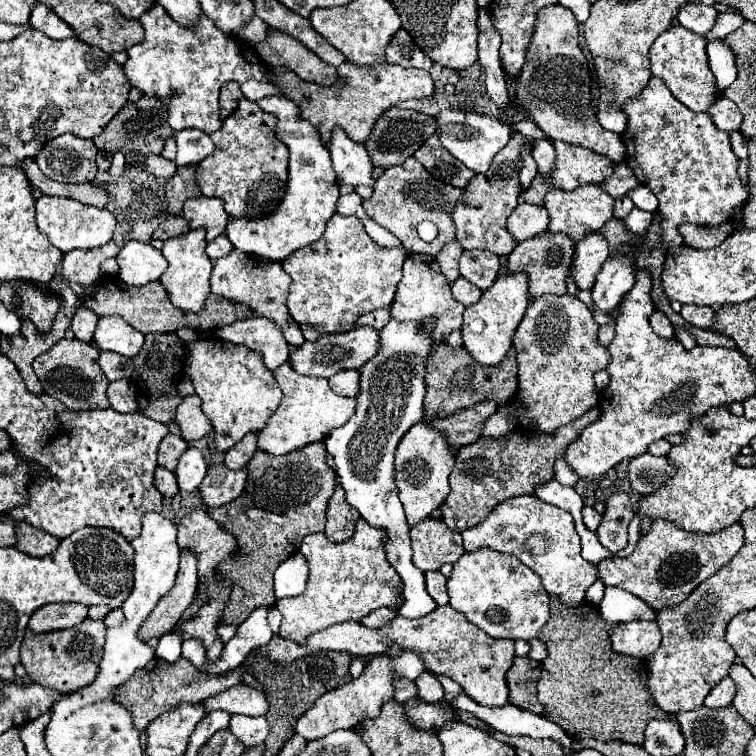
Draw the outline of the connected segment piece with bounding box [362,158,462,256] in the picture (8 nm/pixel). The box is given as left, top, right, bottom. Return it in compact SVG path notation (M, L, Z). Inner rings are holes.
M408 158L404 164L384 170L384 174L376 180L376 188L374 188L372 198L362 200L362 204L366 208L366 214L374 222L378 222L386 230L390 230L402 242L402 246L408 250L408 254L436 256L446 242L456 238L450 212L460 196L462 196L462 190L432 178L416 158ZM422 220L430 220L438 226L438 238L430 244L420 240L420 236L416 232L416 226Z

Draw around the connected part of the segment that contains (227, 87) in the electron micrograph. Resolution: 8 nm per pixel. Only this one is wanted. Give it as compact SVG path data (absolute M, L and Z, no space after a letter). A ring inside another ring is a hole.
M226 82L220 90L220 118L226 120L236 108L238 108L238 100L242 100L244 94L240 90L238 82Z

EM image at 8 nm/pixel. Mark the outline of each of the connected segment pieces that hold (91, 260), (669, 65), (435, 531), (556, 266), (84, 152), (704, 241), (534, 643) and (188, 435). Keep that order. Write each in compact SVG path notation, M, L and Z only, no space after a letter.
M114 242L104 244L102 248L94 248L94 250L72 250L64 254L64 262L62 262L62 276L64 280L72 280L76 284L94 284L102 272L100 272L100 264L106 258L112 258L120 252L120 248Z
M672 26L654 40L650 48L650 70L652 76L662 78L662 82L668 86L674 98L680 100L684 106L688 106L692 112L708 112L708 108L724 94L714 84L714 74L710 72L708 66L706 38L682 26Z
M426 518L420 524L416 524L410 530L410 540L412 540L412 562L416 568L420 568L422 572L428 570L438 570L442 564L450 562L454 564L462 554L464 554L464 546L462 546L462 536L456 536L456 532L452 532L450 528L446 528L446 524L440 518Z
M540 232L530 240L520 242L508 258L510 272L526 272L530 276L530 298L538 298L542 294L558 294L566 292L566 278L574 258L574 240L570 236L550 236L550 232Z
M62 134L48 144L34 158L38 168L56 182L88 182L96 178L98 148L92 140L74 134Z
M730 220L726 224L720 224L718 228L702 228L702 226L694 226L694 224L682 224L678 228L678 232L682 234L686 246L710 250L710 248L716 248L718 244L722 244L730 234L734 234L734 222Z
M534 638L534 640L530 640L530 646L532 646L532 650L530 650L528 656L530 656L532 660L536 660L536 662L542 662L544 656L546 656L546 644L544 644L542 640Z
M196 394L184 396L184 400L176 408L176 422L178 422L178 426L182 430L182 438L186 442L200 440L212 432L210 418L202 412L202 402L198 400Z

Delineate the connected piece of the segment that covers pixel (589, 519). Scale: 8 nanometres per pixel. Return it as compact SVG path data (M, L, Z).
M584 506L584 510L582 510L582 518L584 518L584 524L592 530L592 532L596 532L598 528L598 524L602 522L602 516L592 508L592 506Z

